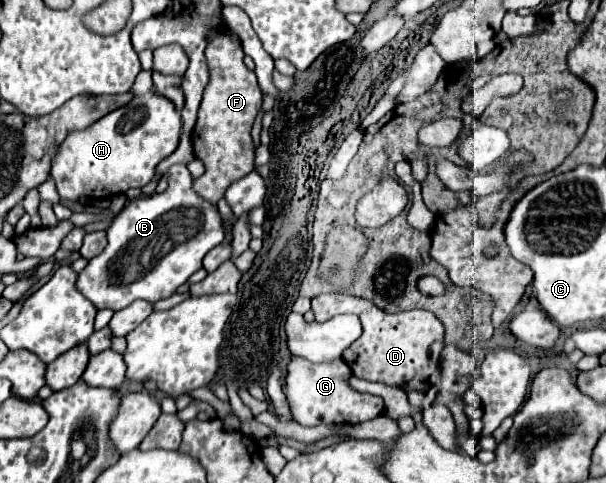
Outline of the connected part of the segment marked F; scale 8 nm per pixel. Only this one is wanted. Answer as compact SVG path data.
M215 35L205 51L211 71L211 87L205 87L201 115L191 133L193 151L195 157L205 163L205 175L195 179L193 187L197 193L201 193L201 197L217 203L231 183L255 169L255 145L251 139L251 127L257 111L261 109L261 89L257 85L255 73L245 67L245 53L237 41L231 41L227 35Z

